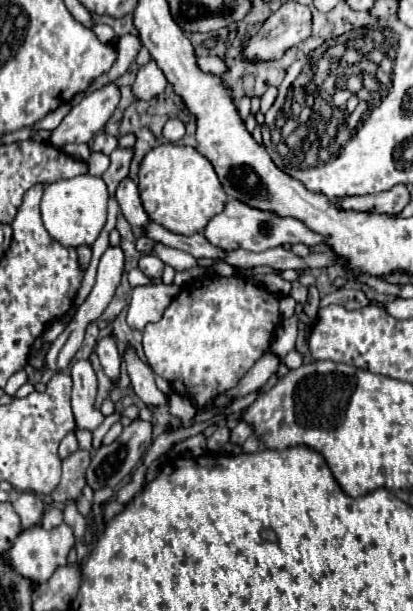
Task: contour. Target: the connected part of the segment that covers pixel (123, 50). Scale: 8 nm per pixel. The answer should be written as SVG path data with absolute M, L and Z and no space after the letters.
M122 35L120 41L118 41L118 45L116 45L118 57L116 57L114 65L112 65L106 73L102 73L100 77L92 79L90 85L88 85L88 89L82 91L82 93L76 93L76 95L72 97L72 101L68 101L68 103L70 103L70 105L76 105L76 103L80 103L80 101L84 99L84 95L88 95L88 93L100 89L102 85L108 85L110 81L116 81L120 75L124 75L124 73L128 71L128 67L134 63L134 59L136 59L140 47L142 47L142 41L140 41L138 35Z

